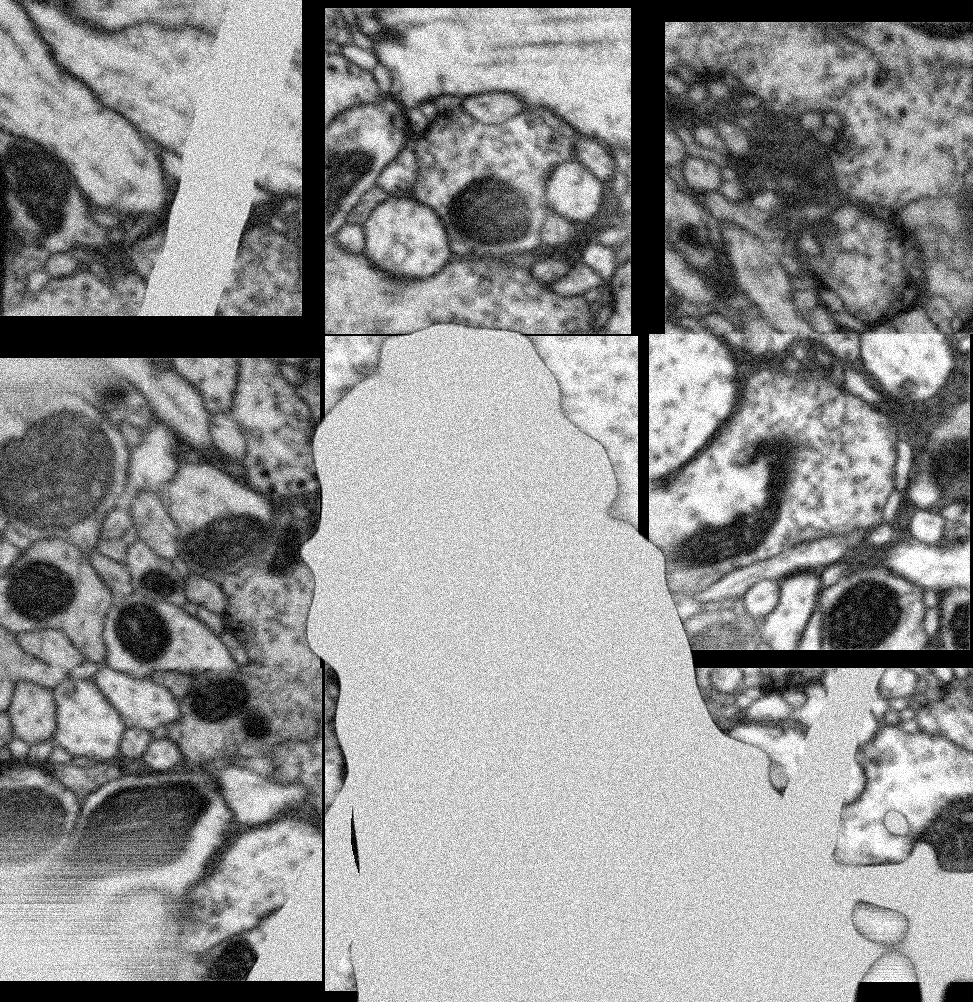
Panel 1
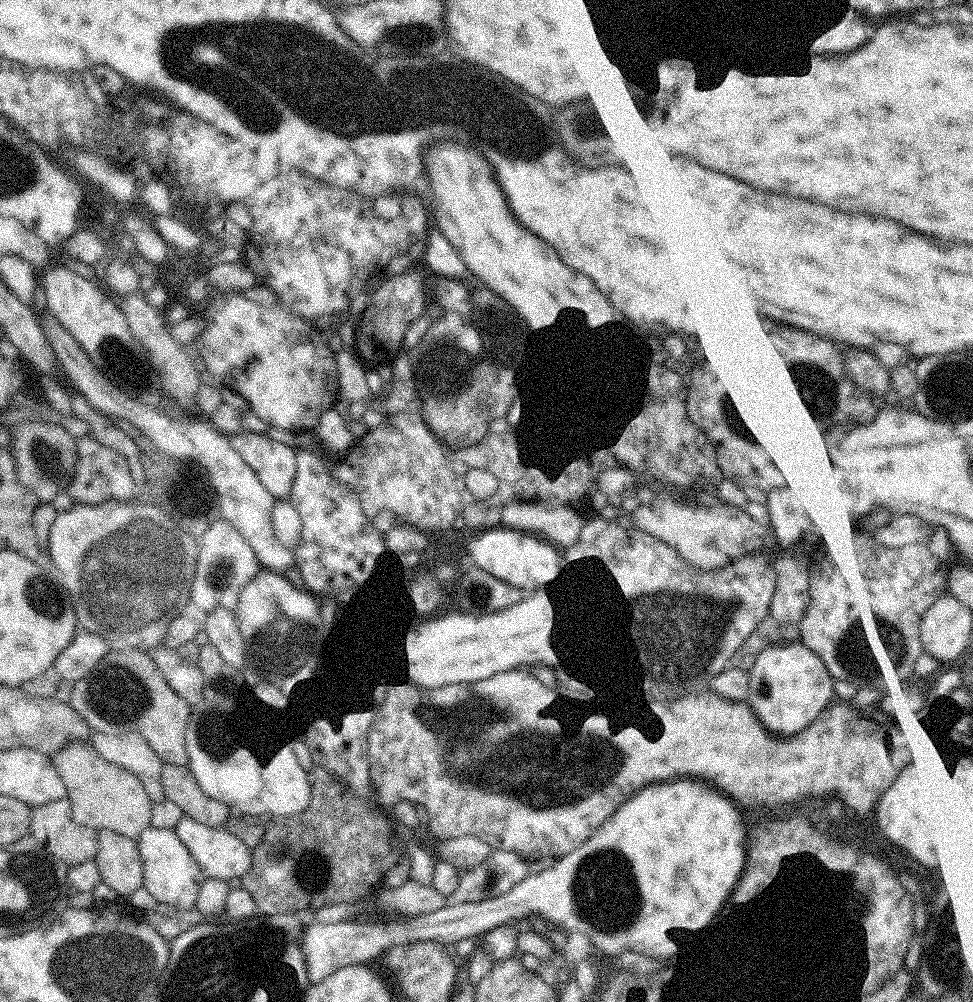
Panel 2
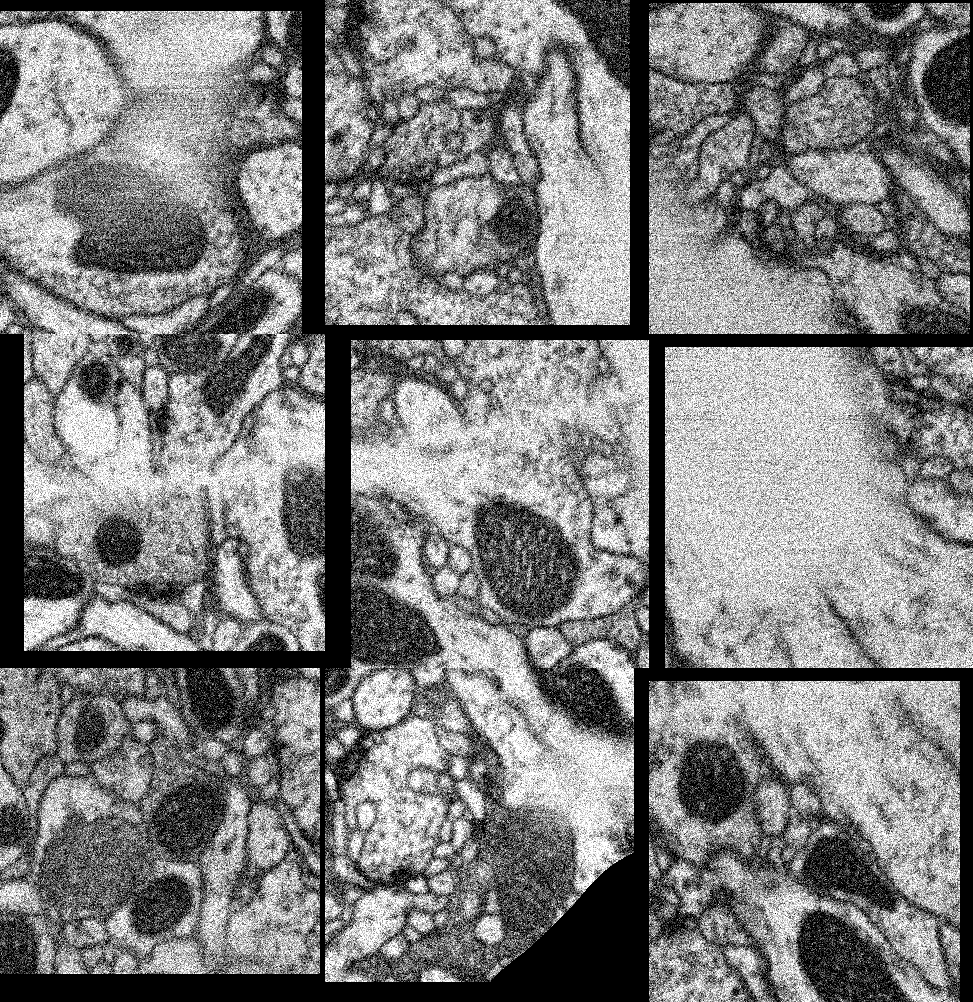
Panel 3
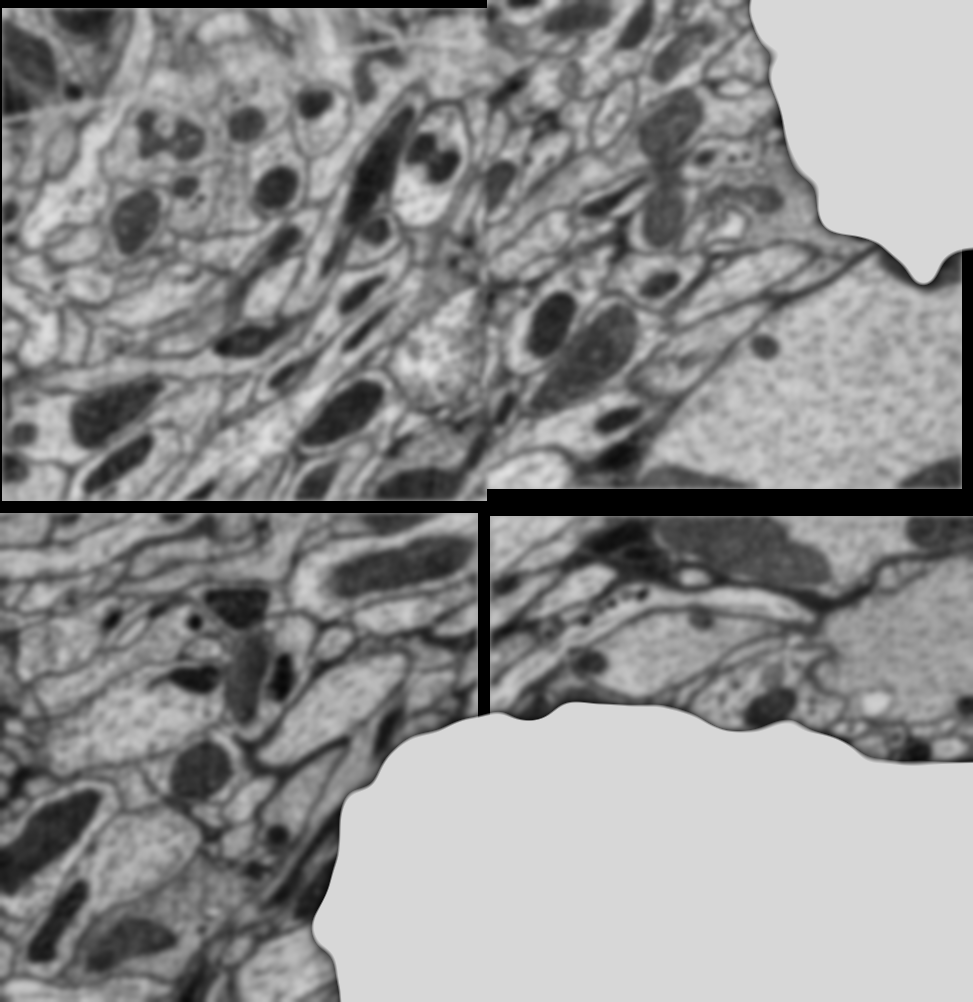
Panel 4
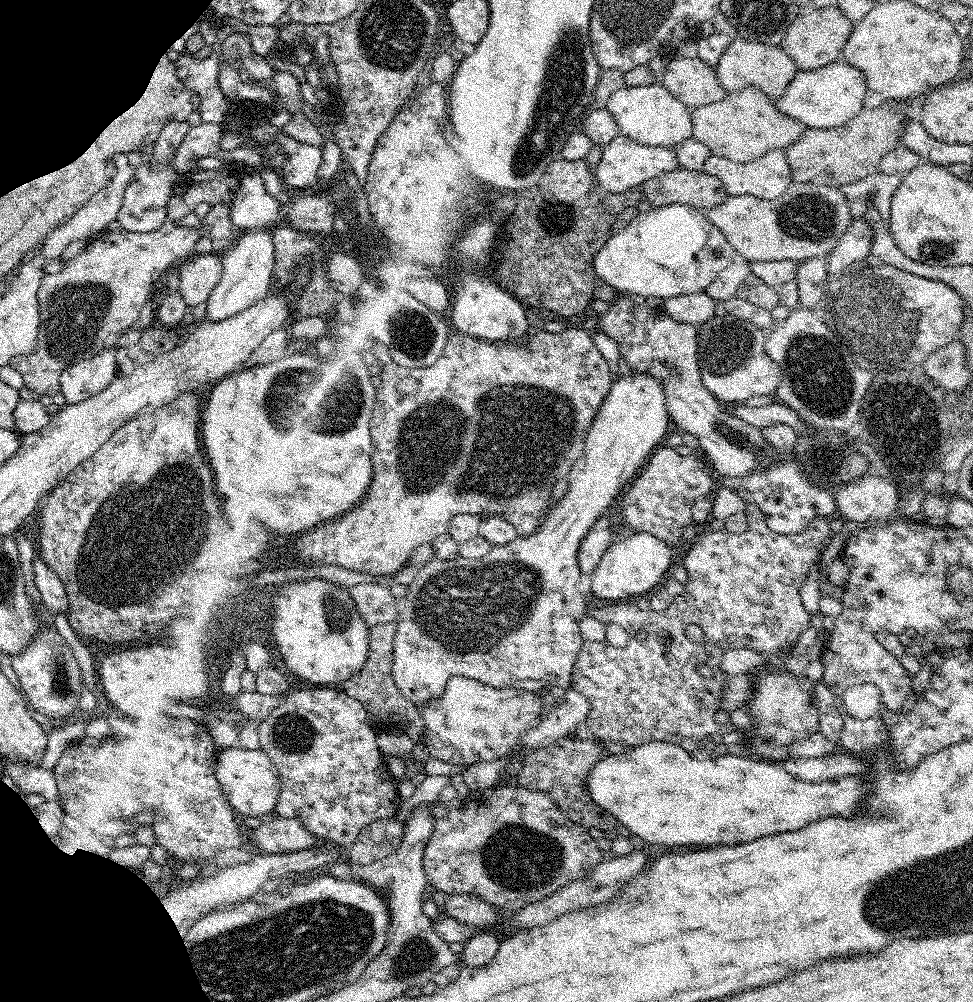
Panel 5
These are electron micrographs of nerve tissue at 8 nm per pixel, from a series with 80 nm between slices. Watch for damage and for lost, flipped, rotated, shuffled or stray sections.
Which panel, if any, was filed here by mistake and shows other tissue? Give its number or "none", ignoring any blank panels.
4

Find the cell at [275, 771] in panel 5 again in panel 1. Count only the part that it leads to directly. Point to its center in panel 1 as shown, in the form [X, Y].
[574, 194]

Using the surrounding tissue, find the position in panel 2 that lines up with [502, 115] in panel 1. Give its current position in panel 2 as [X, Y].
[894, 544]

